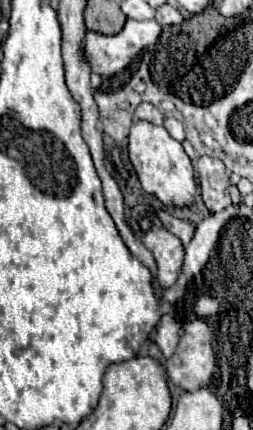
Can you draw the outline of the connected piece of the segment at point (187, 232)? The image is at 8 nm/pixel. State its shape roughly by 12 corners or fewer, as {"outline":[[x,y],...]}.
{"outline":[[159,211],[167,231],[177,235],[183,245],[195,235],[195,223]]}

